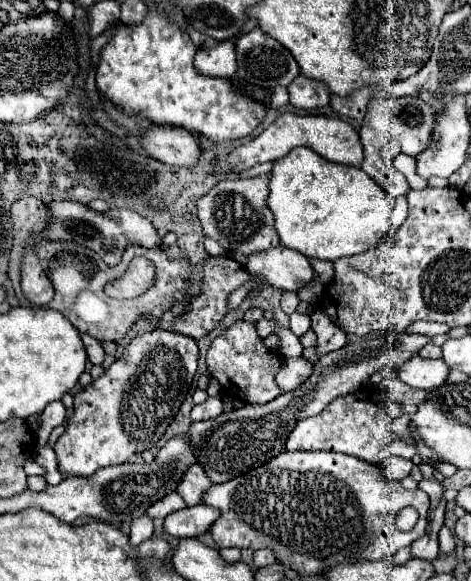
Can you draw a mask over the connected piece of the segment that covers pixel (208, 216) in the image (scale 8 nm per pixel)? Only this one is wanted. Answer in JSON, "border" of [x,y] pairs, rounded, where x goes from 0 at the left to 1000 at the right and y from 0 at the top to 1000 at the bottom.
{"border":[[[571,301],[537,308],[490,308],[461,315],[439,336],[418,346],[418,370],[439,408],[456,411],[490,439],[563,432],[592,422],[592,408],[580,391],[580,370],[563,356]]]}

